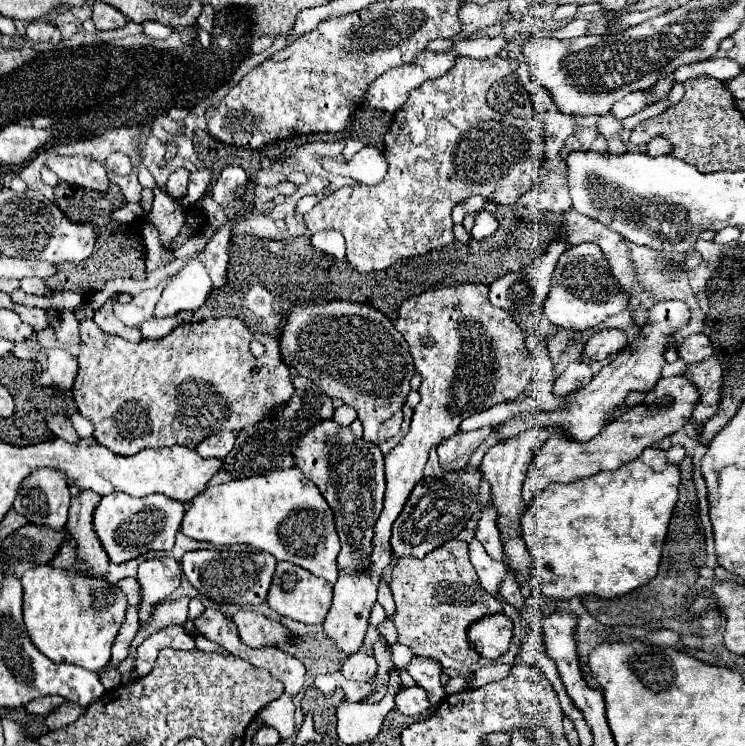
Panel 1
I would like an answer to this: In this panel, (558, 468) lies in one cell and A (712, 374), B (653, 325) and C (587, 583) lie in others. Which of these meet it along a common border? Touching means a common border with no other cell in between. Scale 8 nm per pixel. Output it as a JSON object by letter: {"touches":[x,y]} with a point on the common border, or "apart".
{"A":{"touches":[698,391]},"B":{"touches":[590,438]},"C":{"touches":[589,476]}}

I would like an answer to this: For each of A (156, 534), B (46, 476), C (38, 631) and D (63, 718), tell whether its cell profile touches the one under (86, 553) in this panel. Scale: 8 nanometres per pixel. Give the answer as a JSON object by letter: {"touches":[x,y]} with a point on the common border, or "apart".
{"A":{"touches":[97,533]},"B":{"touches":[68,512]},"C":{"touches":[93,575]},"D":"apart"}

